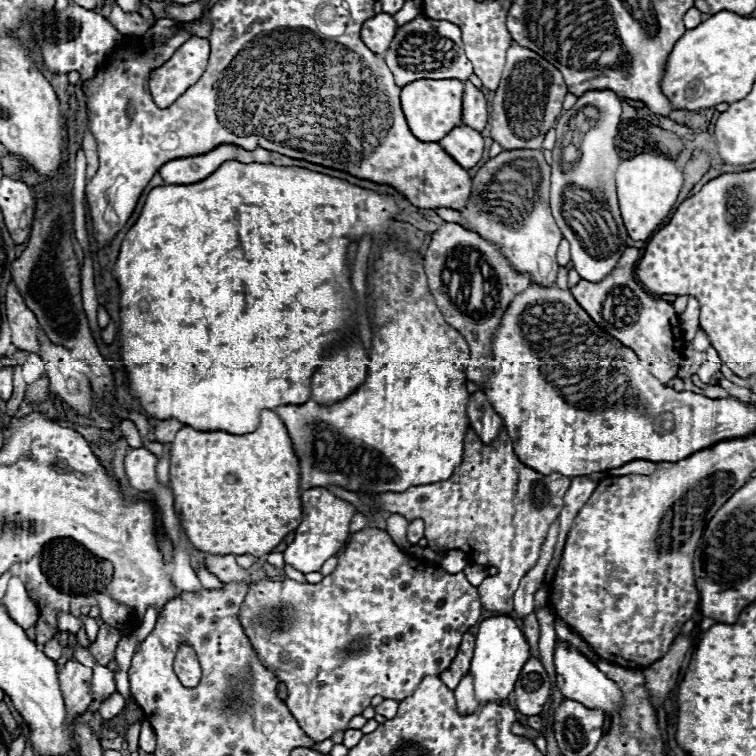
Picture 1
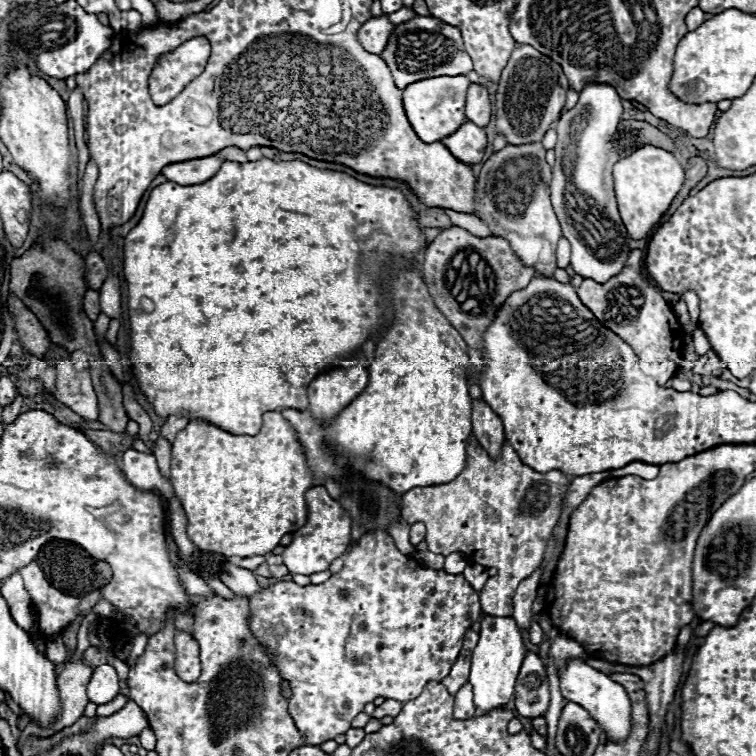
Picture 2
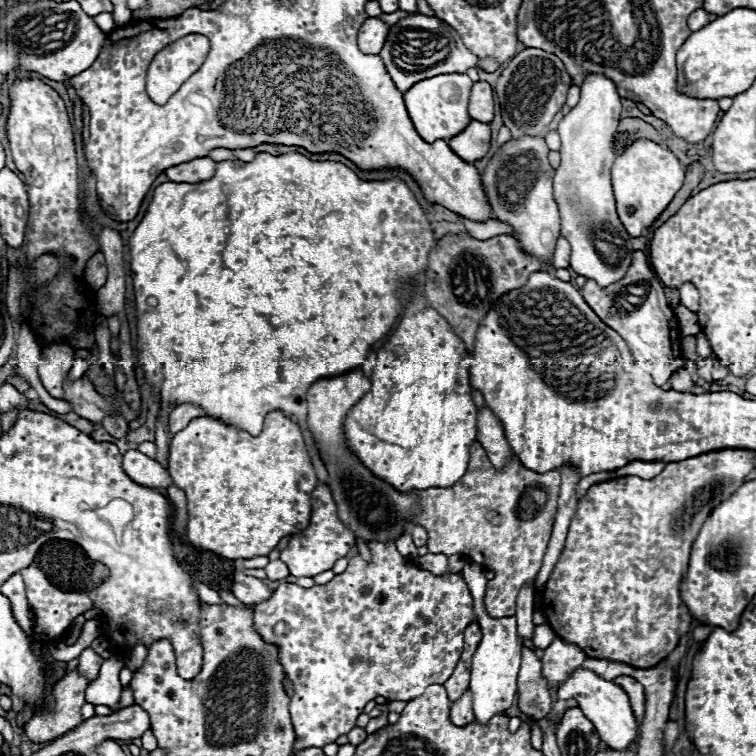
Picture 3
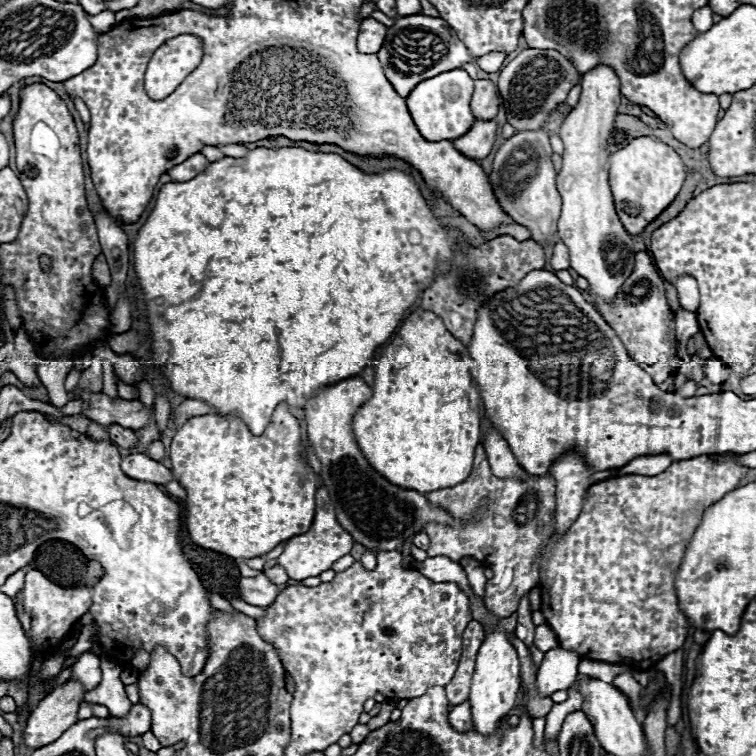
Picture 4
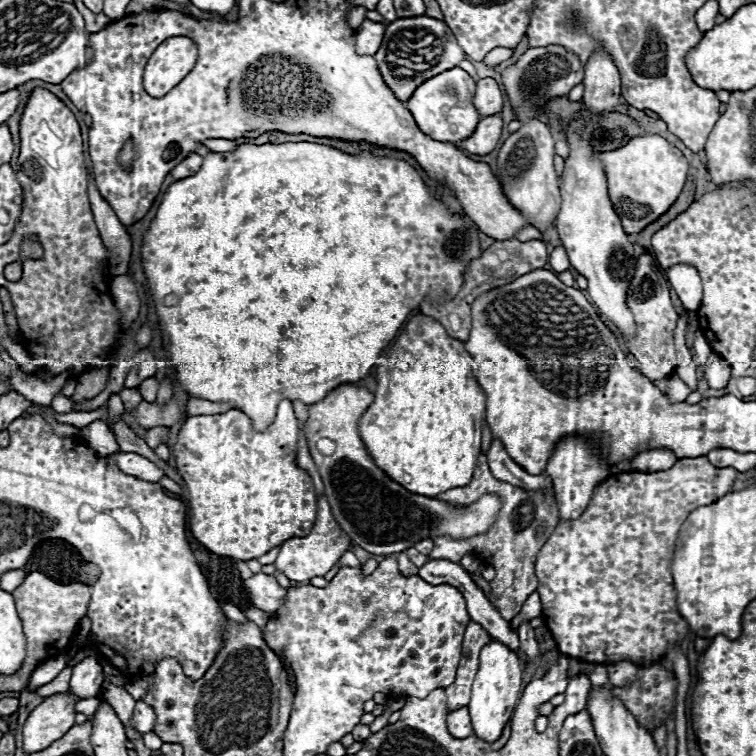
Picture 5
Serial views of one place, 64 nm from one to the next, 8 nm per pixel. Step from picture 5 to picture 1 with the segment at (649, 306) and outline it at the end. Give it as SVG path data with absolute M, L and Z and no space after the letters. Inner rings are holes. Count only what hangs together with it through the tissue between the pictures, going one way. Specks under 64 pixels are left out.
M626 248L616 270L608 274L602 282L588 282L580 280L572 290L572 296L578 300L578 304L592 316L592 320L618 338L624 346L634 350L634 354L642 360L644 368L654 374L662 384L668 384L672 378L676 378L682 352L680 352L680 330L678 330L678 316L674 312L674 306L658 296L652 296L644 290L644 286L636 280L636 264L640 260L638 248Z

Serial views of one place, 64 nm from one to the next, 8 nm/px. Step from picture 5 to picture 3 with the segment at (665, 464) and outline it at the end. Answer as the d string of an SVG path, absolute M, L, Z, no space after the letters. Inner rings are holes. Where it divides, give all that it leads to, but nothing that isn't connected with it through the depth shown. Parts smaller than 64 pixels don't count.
M632 460L628 466L622 466L616 470L616 476L640 476L640 478L654 478L658 476L668 462L656 460L656 462L644 462L644 460Z

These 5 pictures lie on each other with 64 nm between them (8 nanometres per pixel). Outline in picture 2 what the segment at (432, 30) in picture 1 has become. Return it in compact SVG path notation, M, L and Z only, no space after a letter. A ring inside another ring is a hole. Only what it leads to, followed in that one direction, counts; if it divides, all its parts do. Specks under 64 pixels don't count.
M414 16L408 22L394 26L388 46L380 56L388 64L396 86L402 90L420 78L434 78L440 74L468 74L472 70L472 58L464 50L460 30L432 16Z

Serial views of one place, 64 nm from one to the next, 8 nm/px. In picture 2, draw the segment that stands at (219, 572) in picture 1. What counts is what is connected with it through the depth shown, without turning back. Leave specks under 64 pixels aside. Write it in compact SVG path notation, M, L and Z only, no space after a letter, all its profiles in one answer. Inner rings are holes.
M230 562L222 564L222 572L220 572L220 580L236 594L242 598L252 598L252 594L258 594L262 590L262 586L256 582L256 576L250 570L238 568Z

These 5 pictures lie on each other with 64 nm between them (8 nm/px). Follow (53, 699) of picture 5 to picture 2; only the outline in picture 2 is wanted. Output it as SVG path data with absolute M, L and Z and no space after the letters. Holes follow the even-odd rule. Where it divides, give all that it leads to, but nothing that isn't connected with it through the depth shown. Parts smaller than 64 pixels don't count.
M66 662L66 668L58 674L58 692L60 692L60 702L62 702L62 712L52 726L38 726L36 722L30 722L21 733L17 748L22 747L22 740L27 736L38 736L38 738L50 738L52 734L70 728L78 718L84 716L84 708L88 704L86 696L86 686L90 682L92 670L84 666L82 662L70 664Z

